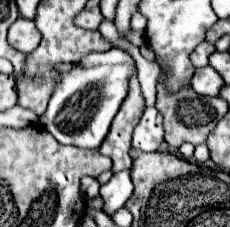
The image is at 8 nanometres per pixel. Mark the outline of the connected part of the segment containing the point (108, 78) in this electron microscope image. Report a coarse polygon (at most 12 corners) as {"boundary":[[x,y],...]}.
{"boundary":[[90,52],[60,74],[42,126],[98,148],[134,60]]}

